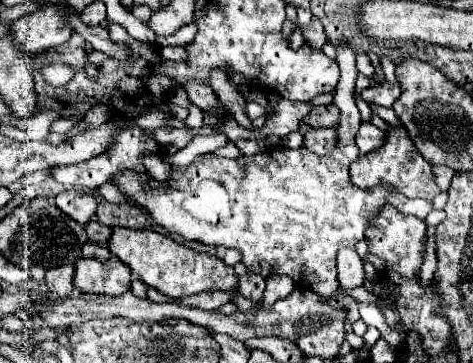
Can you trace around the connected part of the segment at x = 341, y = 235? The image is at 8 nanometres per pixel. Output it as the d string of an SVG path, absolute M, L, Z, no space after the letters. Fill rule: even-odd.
M342 44L342 46L338 46L338 58L336 58L336 62L338 62L338 66L340 66L340 82L338 82L338 86L336 86L336 90L334 90L334 104L340 108L340 124L338 124L338 128L336 128L336 130L338 130L338 146L336 146L330 154L318 156L318 154L314 154L314 152L310 152L310 150L306 150L306 148L286 150L284 146L266 148L266 150L260 152L260 154L254 154L254 156L238 156L238 158L234 158L234 160L230 160L230 158L218 158L218 156L214 156L214 154L202 154L202 156L196 156L196 160L194 160L188 168L184 168L184 170L172 170L172 178L170 178L168 184L154 182L154 180L146 178L144 174L136 174L136 172L132 172L132 170L126 170L124 174L118 174L116 184L122 188L122 192L124 192L126 196L134 198L142 208L146 208L146 210L152 214L152 218L154 218L160 226L164 226L166 230L176 232L176 234L184 236L186 240L198 240L198 242L212 244L212 246L222 246L222 248L236 248L236 250L242 252L242 262L244 262L244 266L246 266L248 270L254 270L254 274L262 274L262 278L268 278L268 276L272 276L272 274L284 274L284 276L290 276L290 278L296 282L298 288L302 288L302 290L312 288L312 292L320 294L322 298L332 298L332 296L340 290L340 288L338 288L338 270L336 270L336 254L338 254L338 250L340 250L340 248L356 248L356 244L358 244L360 240L366 238L364 232L366 232L368 224L370 224L372 220L376 220L376 216L378 216L378 212L382 210L384 204L392 202L392 206L398 208L400 212L404 212L404 214L414 214L414 216L418 216L420 220L424 220L424 218L428 216L428 212L432 210L432 202L426 202L426 200L410 200L410 198L406 198L406 196L402 196L402 194L396 194L396 192L392 192L392 190L372 190L372 192L370 192L370 190L358 190L358 188L350 182L348 166L350 166L350 162L358 160L358 156L360 156L358 146L354 146L354 134L358 132L358 126L362 124L360 112L358 112L358 108L356 108L356 102L354 102L354 92L356 92L354 88L356 88L356 78L358 78L356 54L354 54L348 46Z

